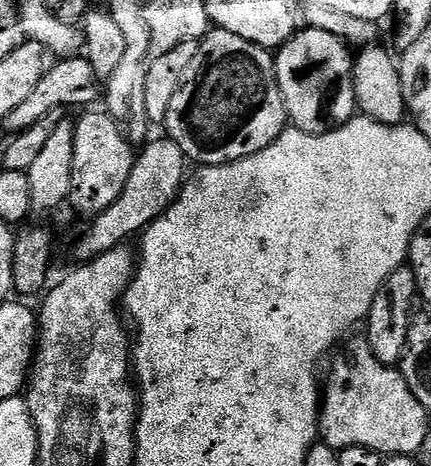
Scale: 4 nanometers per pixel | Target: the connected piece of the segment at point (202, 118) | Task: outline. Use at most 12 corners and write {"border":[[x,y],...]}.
{"border":[[216,28],[163,123],[190,163],[263,152],[287,115],[270,51]]}

